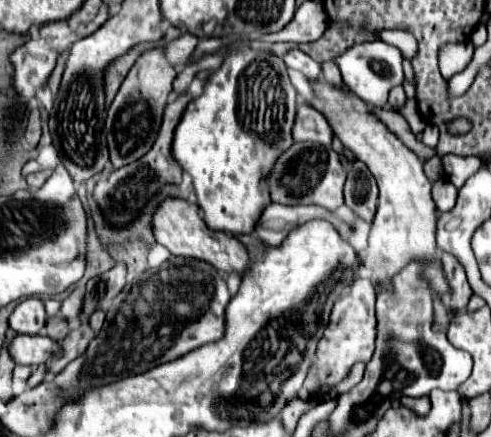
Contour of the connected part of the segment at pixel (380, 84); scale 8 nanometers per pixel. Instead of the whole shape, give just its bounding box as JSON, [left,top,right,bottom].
[335,42,403,108]

